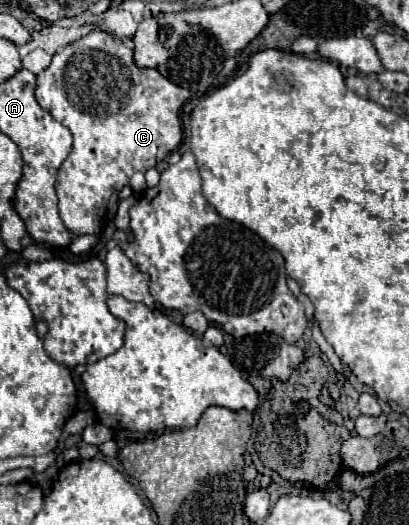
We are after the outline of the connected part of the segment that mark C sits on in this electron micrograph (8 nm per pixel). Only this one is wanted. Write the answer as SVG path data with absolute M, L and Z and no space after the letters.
M94 30L54 54L52 64L36 76L36 100L42 110L50 112L52 118L64 124L74 136L72 152L60 166L56 178L60 218L74 236L100 234L112 192L122 190L134 172L154 168L180 144L182 126L178 114L188 98L190 90L170 84L158 70L138 68L132 60L132 50L102 30Z

